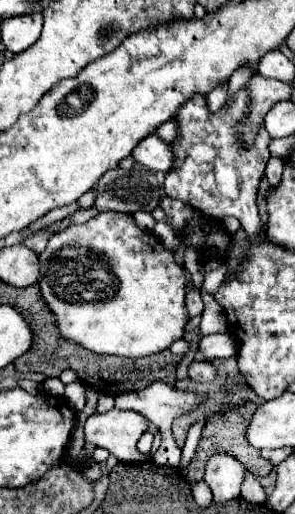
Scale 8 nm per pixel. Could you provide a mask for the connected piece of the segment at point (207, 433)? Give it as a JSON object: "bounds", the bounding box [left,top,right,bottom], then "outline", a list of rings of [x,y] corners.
{"bounds":[195,403,273,477],"outline":[[[241,403],[241,405],[233,407],[233,409],[219,411],[219,413],[211,415],[211,417],[207,419],[207,423],[205,423],[203,433],[201,433],[199,449],[197,449],[197,457],[195,457],[195,461],[197,461],[197,463],[205,463],[209,455],[213,455],[215,451],[219,451],[219,453],[227,453],[227,455],[235,457],[235,459],[237,459],[247,471],[251,471],[255,477],[269,475],[271,469],[273,469],[273,465],[267,463],[267,461],[259,455],[259,451],[253,449],[253,447],[247,443],[247,439],[245,439],[245,427],[247,427],[251,415],[255,413],[255,409],[257,409],[255,403]]]}

